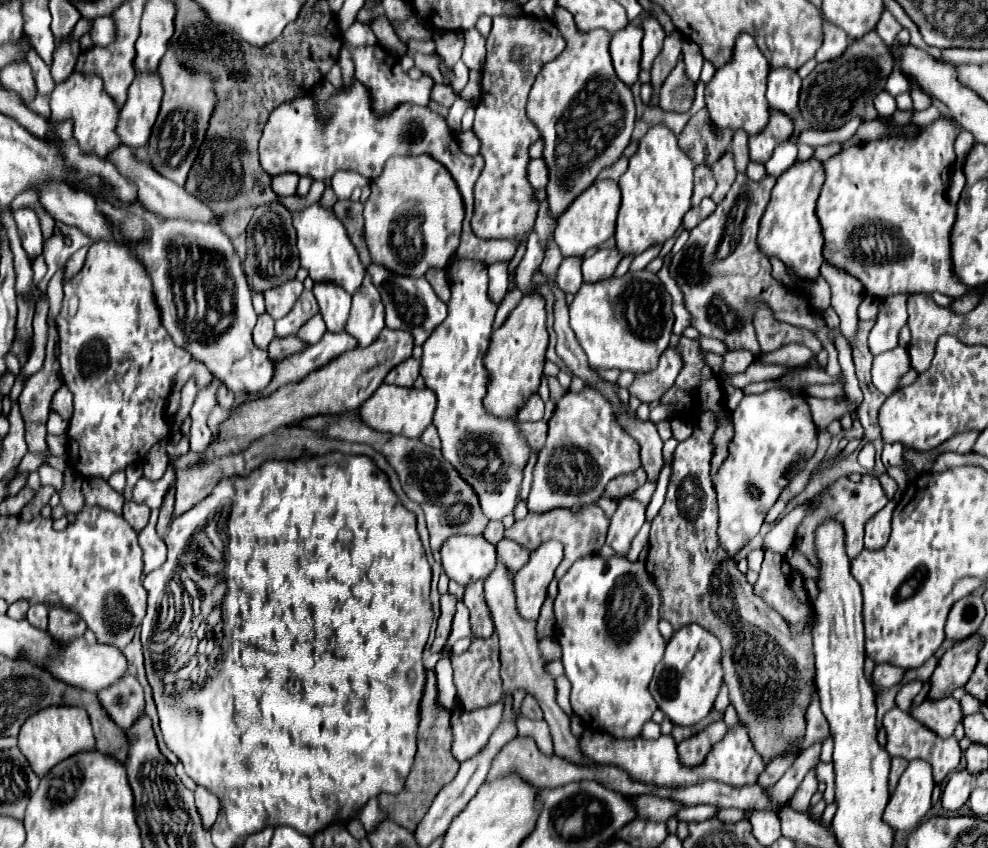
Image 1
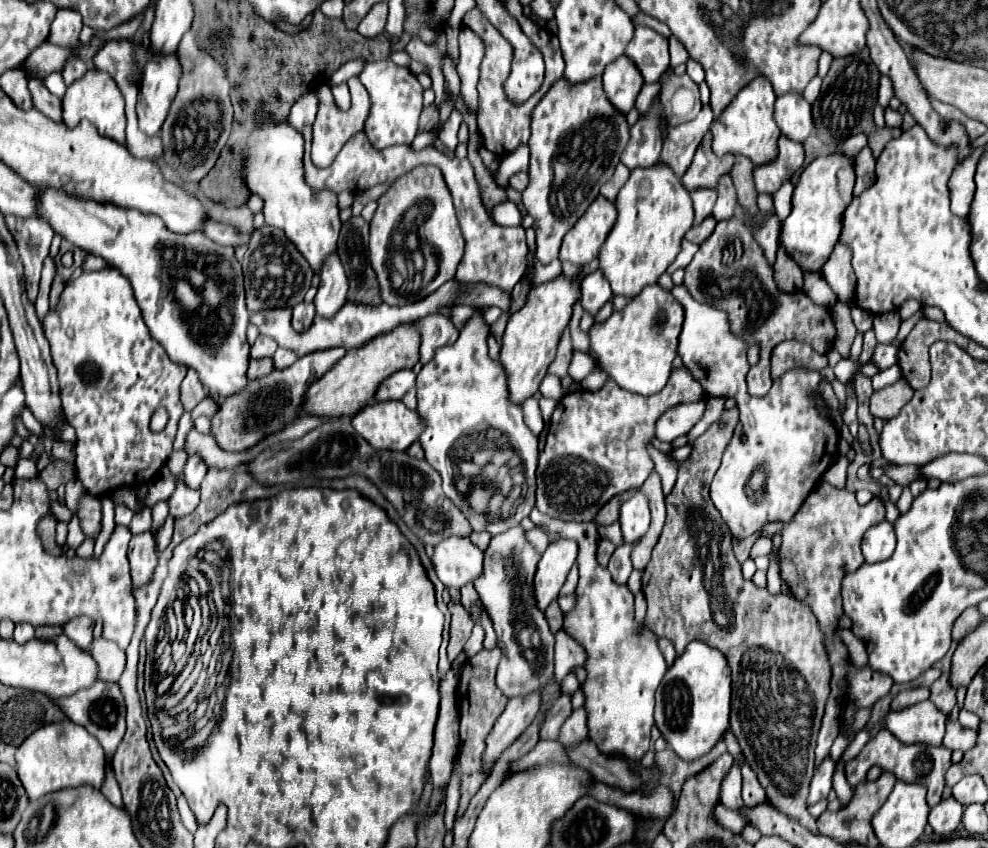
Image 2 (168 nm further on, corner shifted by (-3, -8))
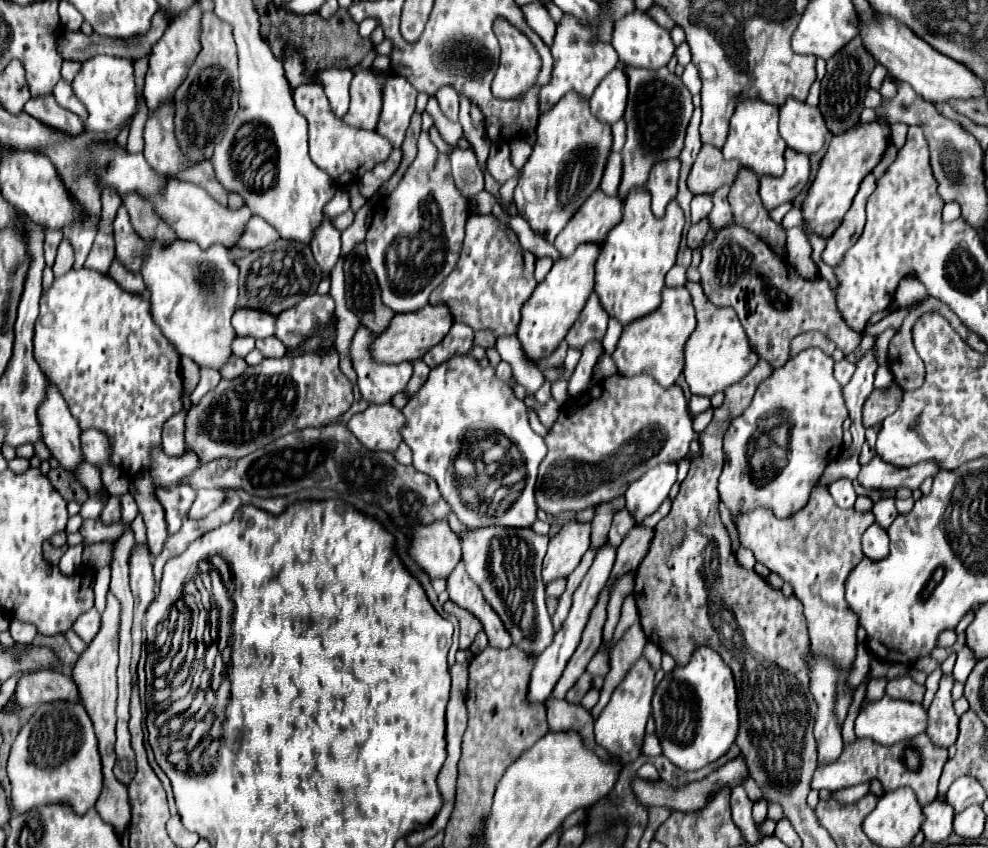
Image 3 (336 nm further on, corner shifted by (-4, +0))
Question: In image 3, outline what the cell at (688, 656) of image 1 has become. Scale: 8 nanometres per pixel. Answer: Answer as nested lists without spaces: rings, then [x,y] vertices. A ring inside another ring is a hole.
[[[710,646],[696,648],[686,666],[676,666],[662,678],[652,698],[652,716],[656,720],[656,736],[662,744],[662,754],[682,770],[698,770],[718,760],[736,740],[738,732],[738,706],[736,706],[736,684],[732,670],[724,664],[722,656]]]

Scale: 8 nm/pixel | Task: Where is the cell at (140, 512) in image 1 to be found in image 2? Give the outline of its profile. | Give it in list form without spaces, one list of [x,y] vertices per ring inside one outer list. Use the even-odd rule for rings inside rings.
[[[143,532],[131,538],[129,544],[129,566],[131,566],[131,582],[133,588],[141,588],[153,580],[153,572],[157,566],[155,540],[151,532]]]

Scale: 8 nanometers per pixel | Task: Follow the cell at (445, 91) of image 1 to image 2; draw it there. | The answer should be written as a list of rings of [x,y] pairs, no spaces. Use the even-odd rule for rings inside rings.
[[[425,106],[421,112],[421,118],[419,118],[419,132],[435,128],[437,122],[439,122],[439,110],[435,106]]]

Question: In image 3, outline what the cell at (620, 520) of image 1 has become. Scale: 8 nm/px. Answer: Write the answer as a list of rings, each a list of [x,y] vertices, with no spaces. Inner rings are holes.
[[[658,464],[626,490],[626,510],[636,522],[654,514],[676,482],[676,464]]]

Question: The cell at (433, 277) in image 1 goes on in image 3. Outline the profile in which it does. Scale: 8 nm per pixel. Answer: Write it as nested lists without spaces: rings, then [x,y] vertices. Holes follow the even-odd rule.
[[[476,330],[474,334],[474,344],[480,344],[482,348],[488,348],[488,346],[494,346],[496,338],[490,330]]]

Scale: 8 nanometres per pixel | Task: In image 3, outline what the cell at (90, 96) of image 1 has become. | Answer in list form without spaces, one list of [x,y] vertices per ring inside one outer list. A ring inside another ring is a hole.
[[[94,56],[82,64],[82,70],[76,74],[72,82],[72,90],[76,98],[86,106],[86,132],[112,132],[122,128],[126,120],[136,112],[136,86],[134,86],[134,70],[132,60],[116,58],[116,56]]]

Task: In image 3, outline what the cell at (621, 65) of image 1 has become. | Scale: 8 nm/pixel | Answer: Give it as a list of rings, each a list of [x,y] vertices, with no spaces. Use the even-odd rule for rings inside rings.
[[[616,66],[594,90],[590,98],[590,108],[598,120],[614,124],[624,116],[626,102],[628,102],[628,76],[624,68]]]

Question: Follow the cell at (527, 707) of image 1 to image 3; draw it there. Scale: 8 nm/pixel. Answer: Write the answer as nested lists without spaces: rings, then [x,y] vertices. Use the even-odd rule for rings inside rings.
[[[584,672],[584,674],[576,680],[576,684],[568,690],[568,694],[566,694],[566,702],[570,702],[570,704],[580,704],[582,696],[588,692],[590,686],[592,686],[592,676],[590,676],[588,672]]]

